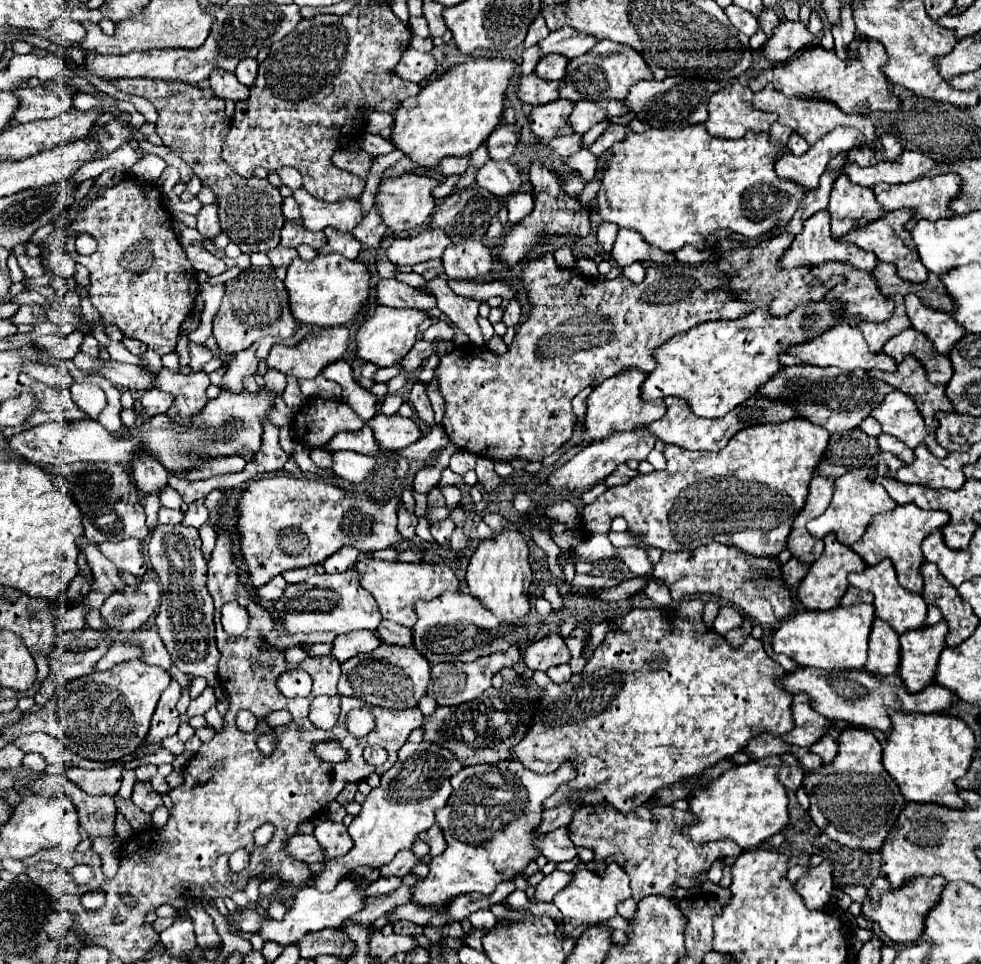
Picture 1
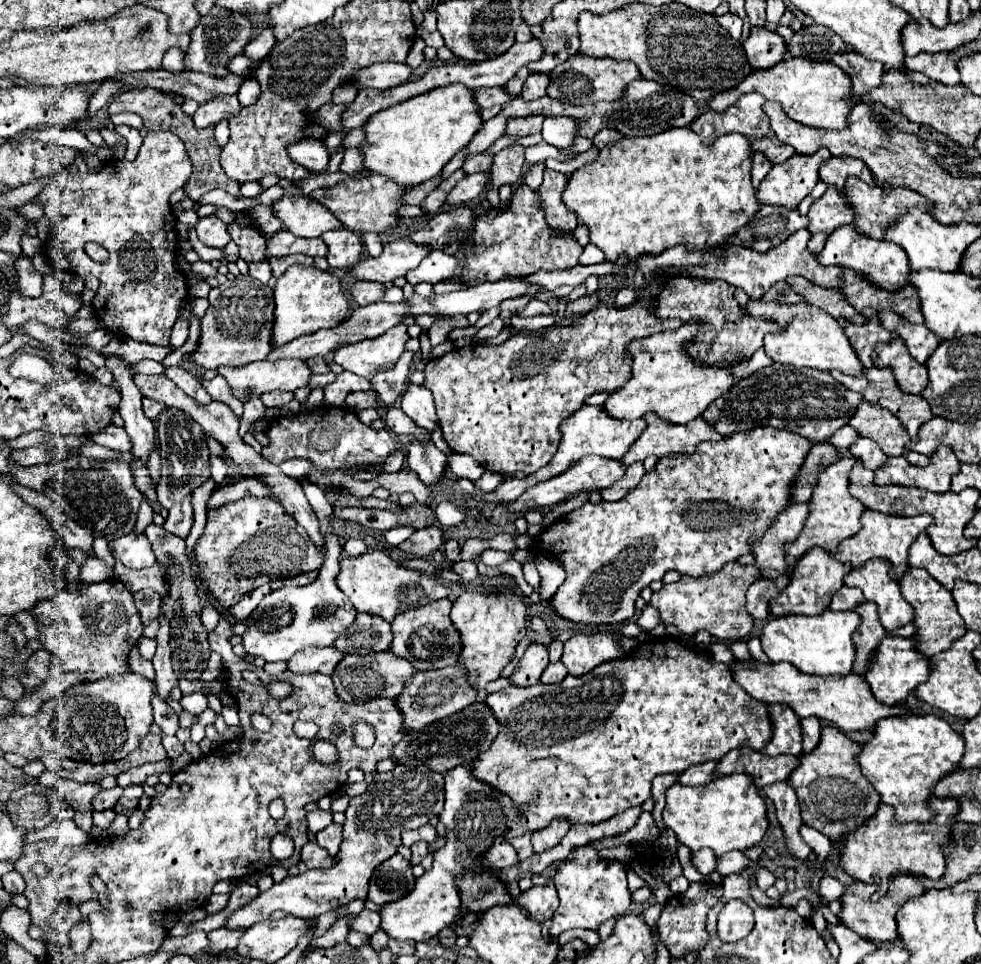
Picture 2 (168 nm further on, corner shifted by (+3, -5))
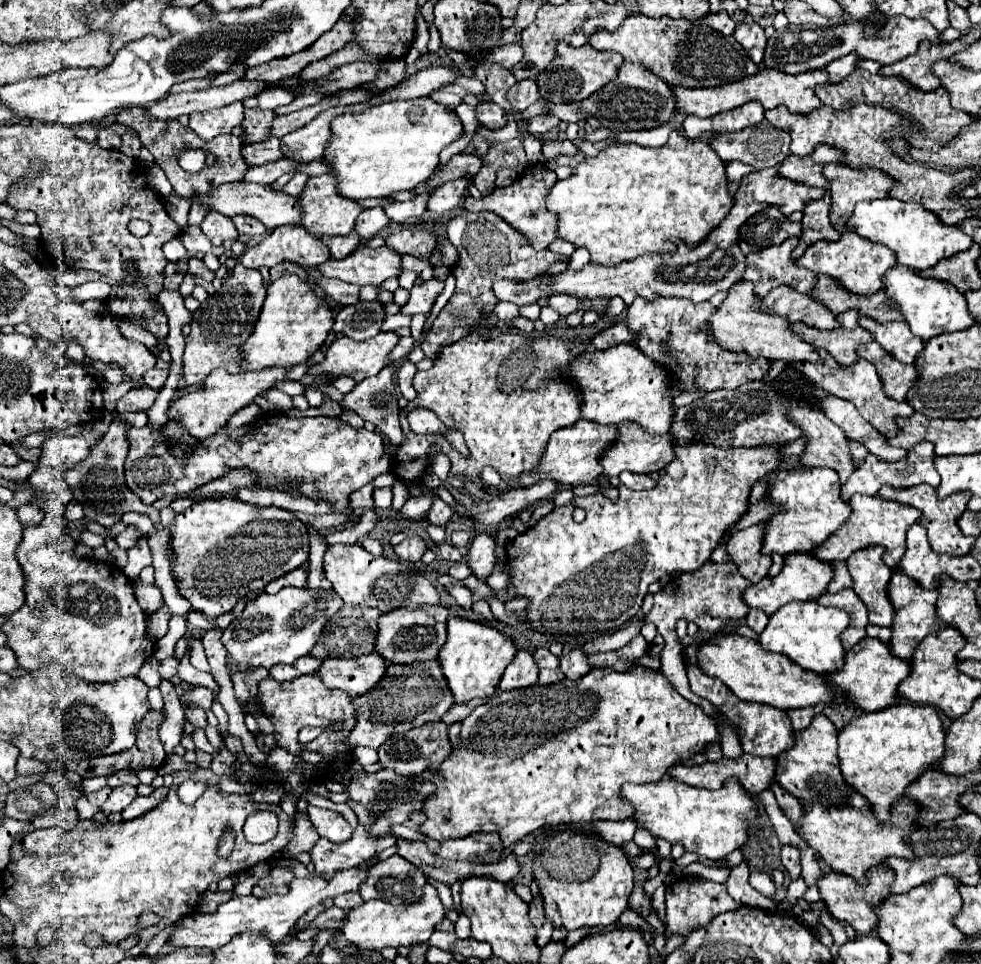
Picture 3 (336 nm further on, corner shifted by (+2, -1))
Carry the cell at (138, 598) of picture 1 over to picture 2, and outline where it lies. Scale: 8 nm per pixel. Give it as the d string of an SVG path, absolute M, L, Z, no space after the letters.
M78 579L78 591L72 593L64 587L54 597L36 603L30 613L40 627L38 641L52 653L50 677L78 673L82 681L90 683L130 671L128 655L142 637L144 625L132 603L130 591L118 579L100 583L84 583Z

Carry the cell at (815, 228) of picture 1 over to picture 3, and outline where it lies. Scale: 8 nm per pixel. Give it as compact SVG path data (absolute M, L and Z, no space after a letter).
M799 237L787 239L781 245L753 251L745 257L747 267L745 267L743 279L755 283L757 287L755 293L759 297L765 297L771 289L779 285L789 285L803 293L813 289L813 283L817 283L817 273L797 267L795 259L791 257L797 243L799 243Z

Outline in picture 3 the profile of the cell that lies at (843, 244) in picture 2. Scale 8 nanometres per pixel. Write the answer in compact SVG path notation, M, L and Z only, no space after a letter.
M843 233L839 241L813 243L801 259L797 259L799 267L805 267L815 273L825 273L835 277L847 291L857 295L873 295L881 291L881 279L887 269L895 265L897 257L889 251L889 247L881 247L881 243L869 243L869 239L861 239L857 233Z

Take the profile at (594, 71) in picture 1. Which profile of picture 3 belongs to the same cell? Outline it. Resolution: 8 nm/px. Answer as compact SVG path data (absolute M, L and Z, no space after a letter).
M559 43L555 61L537 77L539 91L543 99L549 99L553 103L569 103L569 101L583 101L601 87L605 87L609 81L617 77L617 69L621 67L623 59L621 55L613 51L595 51L589 45L583 47L571 47L565 43Z

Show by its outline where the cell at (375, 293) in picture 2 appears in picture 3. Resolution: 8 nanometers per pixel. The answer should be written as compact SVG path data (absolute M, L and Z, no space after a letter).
M319 277L317 283L323 287L323 291L331 299L335 299L341 305L359 303L359 287L353 287L349 283L341 283L341 279L325 279L325 277Z

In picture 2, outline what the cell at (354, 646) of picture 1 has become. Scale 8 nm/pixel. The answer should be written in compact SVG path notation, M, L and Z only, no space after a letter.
M310 647L308 651L296 651L296 655L292 655L288 659L288 671L292 671L292 673L324 673L324 675L332 675L336 663L342 657L344 655L340 655L340 651L332 651L330 647L316 649L316 651L312 651L312 647Z

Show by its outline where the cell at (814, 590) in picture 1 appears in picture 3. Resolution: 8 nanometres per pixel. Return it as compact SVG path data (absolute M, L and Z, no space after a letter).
M789 553L785 555L785 567L775 577L765 577L757 585L751 585L743 599L749 607L763 609L767 615L775 613L779 607L791 601L817 601L821 595L827 593L827 585L833 579L833 565L817 559L811 553Z

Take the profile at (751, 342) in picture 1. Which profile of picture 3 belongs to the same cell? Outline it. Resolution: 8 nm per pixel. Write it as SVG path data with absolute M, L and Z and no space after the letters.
M619 343L605 351L593 351L577 355L577 359L565 369L565 373L577 381L583 391L581 417L595 423L623 423L637 421L649 433L667 433L675 415L673 377L665 367L653 363L645 353L637 351L633 343Z

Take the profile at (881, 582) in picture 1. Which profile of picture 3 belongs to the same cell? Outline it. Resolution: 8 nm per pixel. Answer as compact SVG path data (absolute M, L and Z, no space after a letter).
M881 545L855 551L847 559L847 569L853 577L853 591L869 609L869 621L891 627L895 615L893 603L889 603L891 569L883 563L883 553L885 549Z

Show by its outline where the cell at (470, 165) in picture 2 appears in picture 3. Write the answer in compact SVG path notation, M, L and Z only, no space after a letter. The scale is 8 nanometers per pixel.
M453 155L449 159L449 163L441 169L441 171L435 171L431 175L429 181L421 183L419 187L415 187L417 193L425 193L433 187L439 187L443 185L445 181L453 181L453 179L459 179L463 177L465 173L471 173L471 175L477 175L481 169L481 159L477 155Z

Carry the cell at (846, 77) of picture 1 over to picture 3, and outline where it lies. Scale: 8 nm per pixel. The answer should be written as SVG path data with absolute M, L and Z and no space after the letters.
M763 67L755 75L749 75L741 81L727 83L721 87L705 87L705 89L685 89L685 87L673 87L675 99L677 99L677 111L683 111L687 115L697 115L697 117L713 117L721 111L735 109L747 101L761 101L765 109L773 109L777 105L785 105L789 111L799 113L799 115L809 115L811 111L821 107L821 101L815 95L817 85L827 85L829 83L829 73L825 69L821 71L805 71L797 75L785 75L783 71L773 71L771 67Z

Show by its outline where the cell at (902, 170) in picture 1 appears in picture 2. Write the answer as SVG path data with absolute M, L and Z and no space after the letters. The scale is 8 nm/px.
M830 157L828 161L824 161L820 165L818 175L820 175L820 181L836 187L838 191L844 189L848 175L854 175L858 179L864 179L868 185L874 185L874 179L872 179L866 163L860 159L852 159L852 157Z

